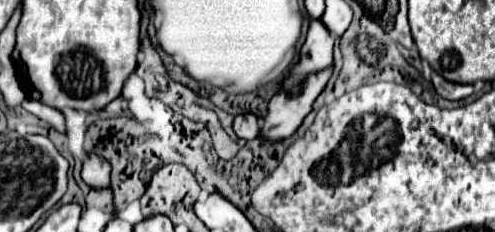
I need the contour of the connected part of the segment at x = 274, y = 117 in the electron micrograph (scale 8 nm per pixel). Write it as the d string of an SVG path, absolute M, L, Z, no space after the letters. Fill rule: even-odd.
M332 67L322 71L320 75L310 75L304 83L304 91L298 97L288 97L278 93L268 103L268 115L262 119L260 137L264 141L280 141L294 135L294 131L302 125L302 119L312 111L312 103L324 89L332 75Z

